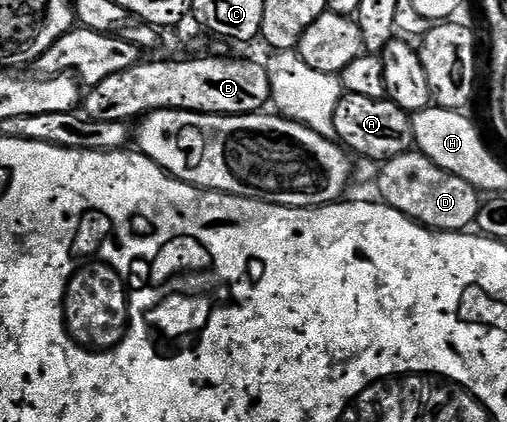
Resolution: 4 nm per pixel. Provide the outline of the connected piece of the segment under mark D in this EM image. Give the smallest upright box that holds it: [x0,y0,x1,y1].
[377,151,482,230]

